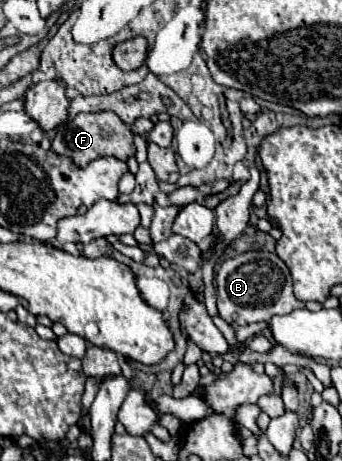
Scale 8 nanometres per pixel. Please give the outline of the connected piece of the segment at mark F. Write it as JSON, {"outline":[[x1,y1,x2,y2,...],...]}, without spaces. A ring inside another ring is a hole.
{"outline":[[99,111,99,113,79,113,73,121,61,123,55,129,53,151,69,157,71,161,75,161,75,165,85,167,87,163,99,157,115,157,119,161,127,161,131,155,135,155,135,145,133,133,113,111]]}

